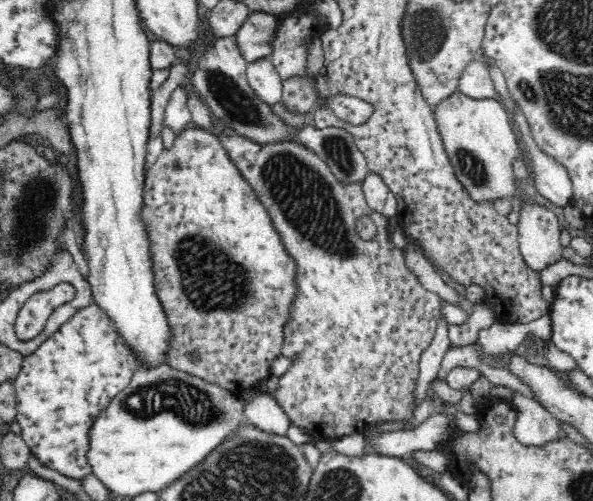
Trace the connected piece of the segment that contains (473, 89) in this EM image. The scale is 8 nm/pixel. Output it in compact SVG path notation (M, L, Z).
M476 60L469 62L464 69L459 82L459 90L476 100L494 99L500 103L504 102L504 98L494 86L487 67Z

